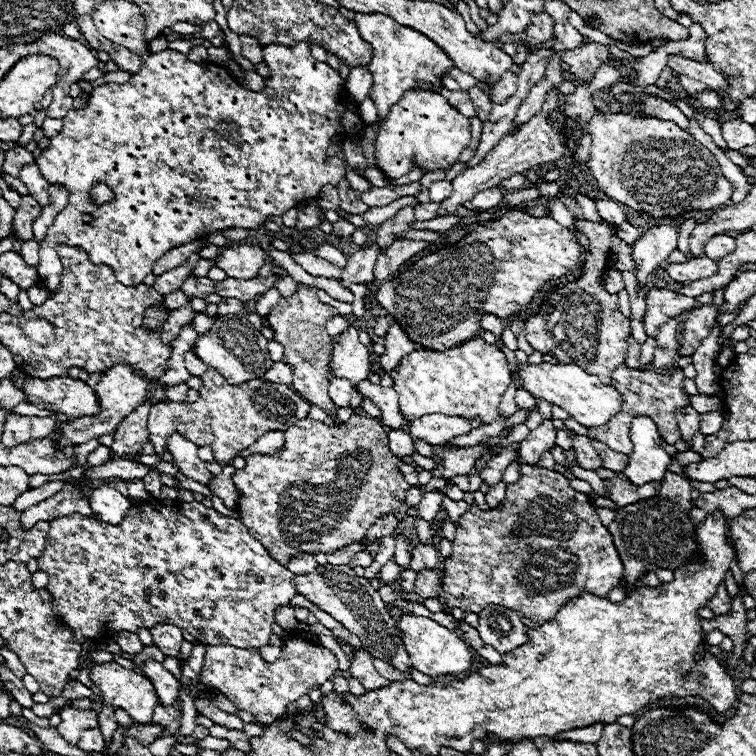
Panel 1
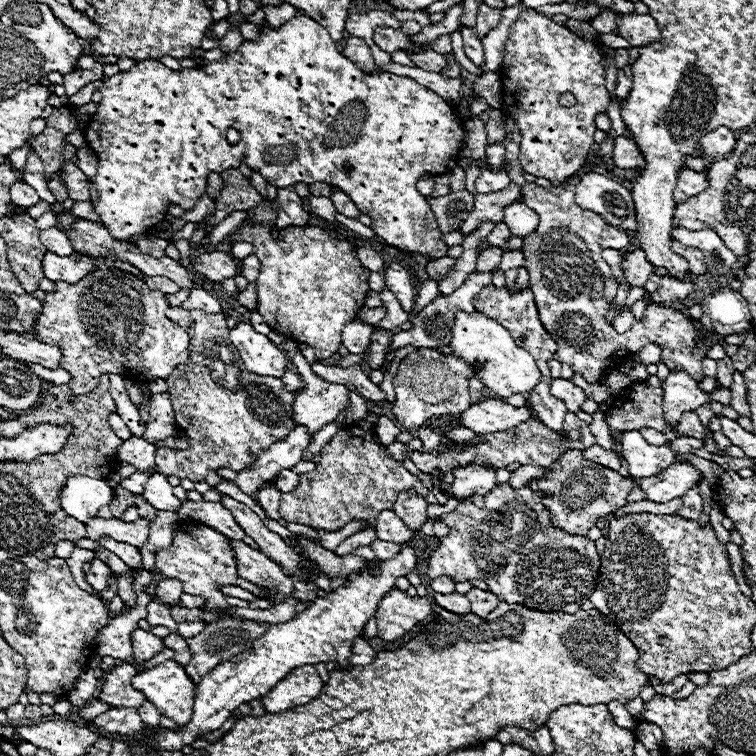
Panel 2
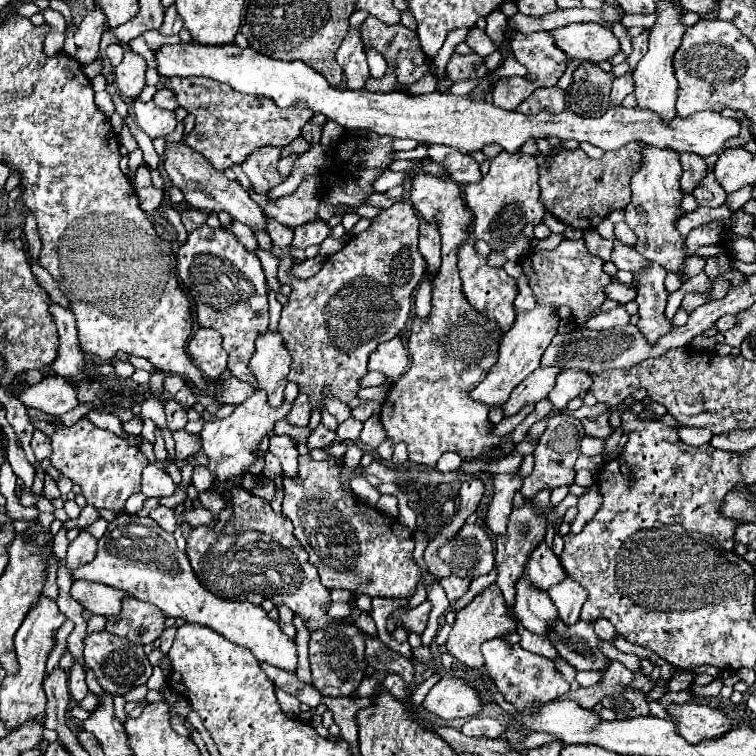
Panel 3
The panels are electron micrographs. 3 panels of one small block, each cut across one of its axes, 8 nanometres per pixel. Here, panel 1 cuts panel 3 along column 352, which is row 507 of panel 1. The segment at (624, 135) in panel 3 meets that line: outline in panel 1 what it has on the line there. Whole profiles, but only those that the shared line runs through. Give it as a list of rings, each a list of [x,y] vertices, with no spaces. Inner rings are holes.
[[[104,484],[104,486],[98,486],[92,490],[90,506],[92,506],[94,518],[116,526],[118,522],[122,522],[122,518],[126,518],[130,500],[126,496],[122,496],[118,490]]]

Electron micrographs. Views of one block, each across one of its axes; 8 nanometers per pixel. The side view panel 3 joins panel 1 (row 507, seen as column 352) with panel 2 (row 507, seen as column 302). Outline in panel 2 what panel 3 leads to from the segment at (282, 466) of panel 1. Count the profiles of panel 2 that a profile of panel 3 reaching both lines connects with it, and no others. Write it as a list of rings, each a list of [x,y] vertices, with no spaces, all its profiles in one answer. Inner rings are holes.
[[[368,410],[368,414],[358,424],[332,436],[332,440],[320,450],[320,462],[316,470],[302,474],[298,486],[292,492],[282,494],[280,518],[316,530],[334,532],[352,520],[376,518],[382,510],[390,510],[400,492],[414,490],[422,498],[428,494],[428,488],[422,480],[412,476],[402,462],[388,456],[386,446],[376,434],[378,418],[380,414]]]

